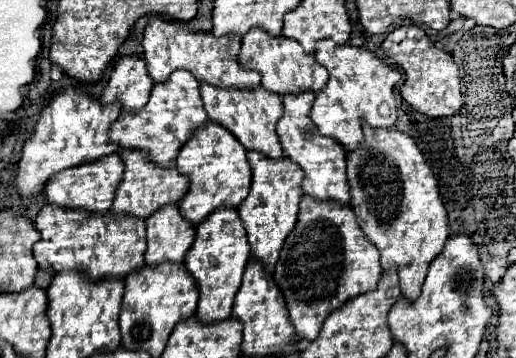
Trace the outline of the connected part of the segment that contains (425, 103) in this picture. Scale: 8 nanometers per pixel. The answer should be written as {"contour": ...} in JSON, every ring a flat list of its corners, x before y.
{"contour":[[402,25,396,31,392,31,386,41,382,43,384,55,400,65,406,73,406,81,400,89,400,95,406,103,410,103,416,111,424,115,454,115,462,107,462,91,460,91,460,75,458,65,454,59,438,49,418,25]]}

